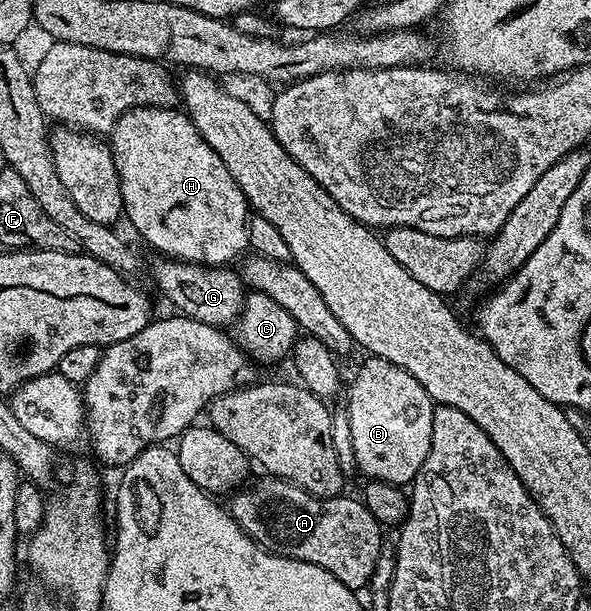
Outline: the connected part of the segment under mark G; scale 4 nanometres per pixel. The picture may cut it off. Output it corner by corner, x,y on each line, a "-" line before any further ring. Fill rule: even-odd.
168,257
159,259
153,267
153,279
158,289
173,303
180,314
222,329
236,324
245,307
247,288
232,266
208,267
205,264
184,263

